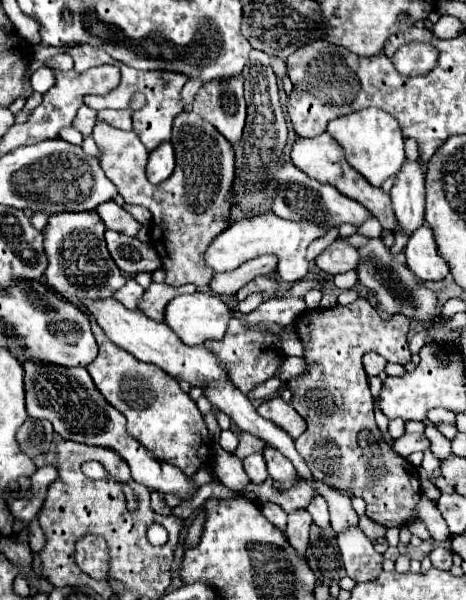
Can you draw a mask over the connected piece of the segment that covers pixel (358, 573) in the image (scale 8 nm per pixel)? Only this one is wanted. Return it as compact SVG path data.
M360 528L338 534L338 546L346 566L346 574L354 582L376 580L382 572L382 554L378 554L372 542Z

